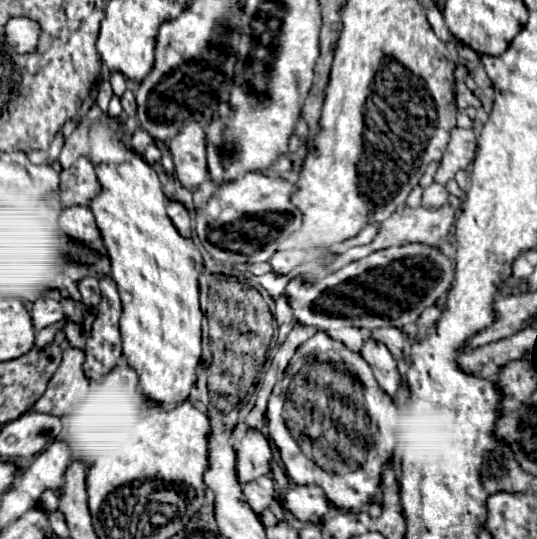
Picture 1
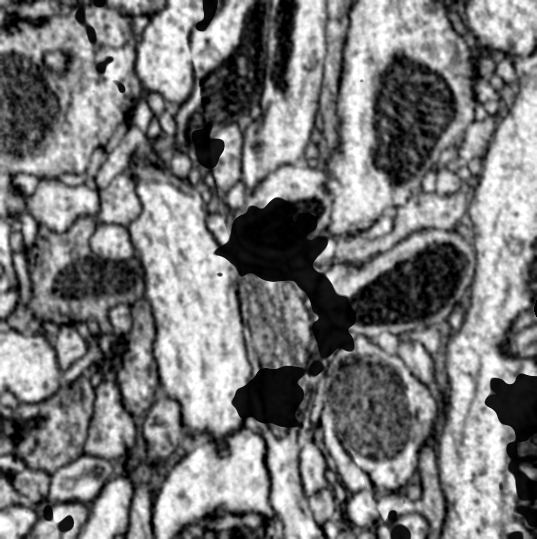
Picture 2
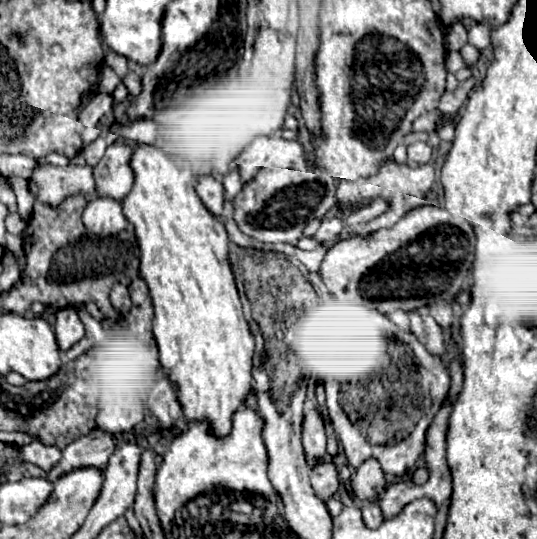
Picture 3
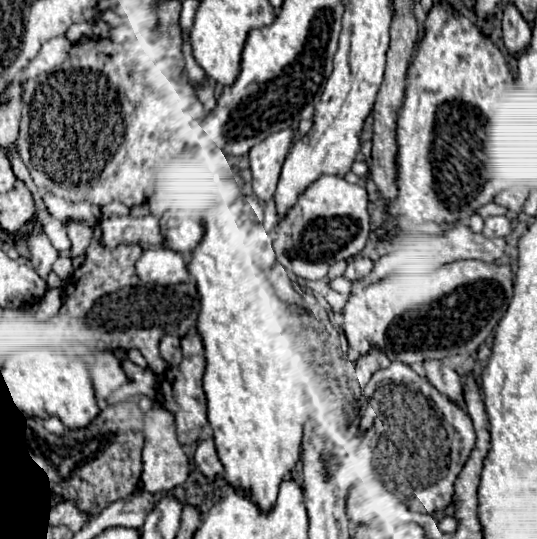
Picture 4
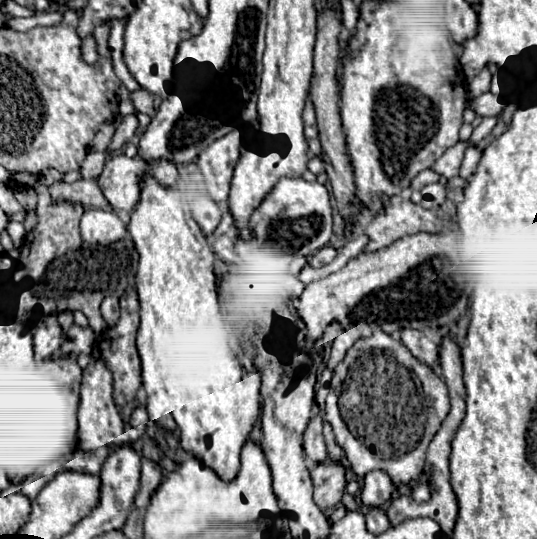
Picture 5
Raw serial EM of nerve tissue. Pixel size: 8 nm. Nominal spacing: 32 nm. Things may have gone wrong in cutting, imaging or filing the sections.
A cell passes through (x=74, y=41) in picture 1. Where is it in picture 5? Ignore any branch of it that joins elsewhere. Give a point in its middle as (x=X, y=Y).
(x=25, y=104)

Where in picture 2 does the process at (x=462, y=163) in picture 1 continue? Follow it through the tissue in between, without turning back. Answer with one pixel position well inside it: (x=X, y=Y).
(x=479, y=133)

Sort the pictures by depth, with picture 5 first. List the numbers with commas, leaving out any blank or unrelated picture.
5, 4, 3, 2, 1

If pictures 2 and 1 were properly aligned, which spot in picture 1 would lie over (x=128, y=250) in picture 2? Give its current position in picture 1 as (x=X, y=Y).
(x=93, y=229)

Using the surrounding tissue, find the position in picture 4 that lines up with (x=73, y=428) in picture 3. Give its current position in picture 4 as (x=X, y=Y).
(x=111, y=487)

